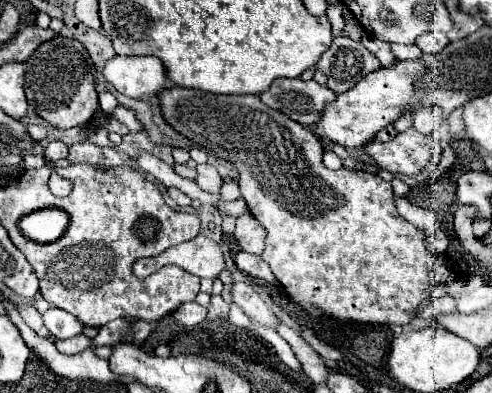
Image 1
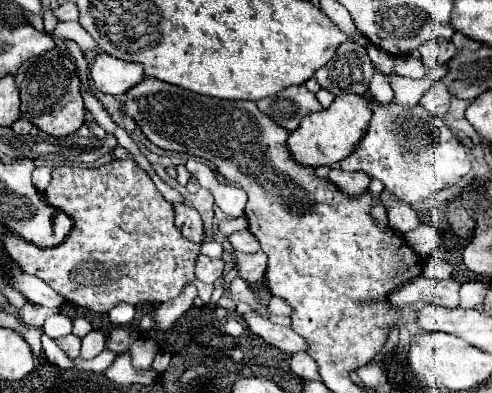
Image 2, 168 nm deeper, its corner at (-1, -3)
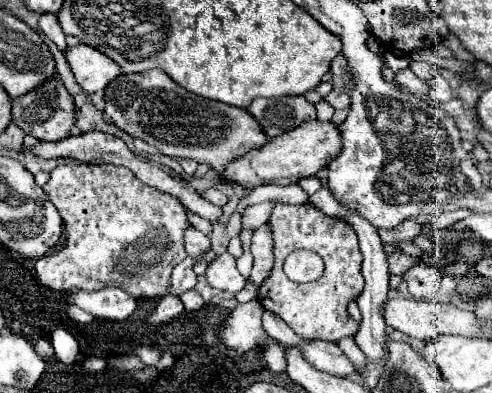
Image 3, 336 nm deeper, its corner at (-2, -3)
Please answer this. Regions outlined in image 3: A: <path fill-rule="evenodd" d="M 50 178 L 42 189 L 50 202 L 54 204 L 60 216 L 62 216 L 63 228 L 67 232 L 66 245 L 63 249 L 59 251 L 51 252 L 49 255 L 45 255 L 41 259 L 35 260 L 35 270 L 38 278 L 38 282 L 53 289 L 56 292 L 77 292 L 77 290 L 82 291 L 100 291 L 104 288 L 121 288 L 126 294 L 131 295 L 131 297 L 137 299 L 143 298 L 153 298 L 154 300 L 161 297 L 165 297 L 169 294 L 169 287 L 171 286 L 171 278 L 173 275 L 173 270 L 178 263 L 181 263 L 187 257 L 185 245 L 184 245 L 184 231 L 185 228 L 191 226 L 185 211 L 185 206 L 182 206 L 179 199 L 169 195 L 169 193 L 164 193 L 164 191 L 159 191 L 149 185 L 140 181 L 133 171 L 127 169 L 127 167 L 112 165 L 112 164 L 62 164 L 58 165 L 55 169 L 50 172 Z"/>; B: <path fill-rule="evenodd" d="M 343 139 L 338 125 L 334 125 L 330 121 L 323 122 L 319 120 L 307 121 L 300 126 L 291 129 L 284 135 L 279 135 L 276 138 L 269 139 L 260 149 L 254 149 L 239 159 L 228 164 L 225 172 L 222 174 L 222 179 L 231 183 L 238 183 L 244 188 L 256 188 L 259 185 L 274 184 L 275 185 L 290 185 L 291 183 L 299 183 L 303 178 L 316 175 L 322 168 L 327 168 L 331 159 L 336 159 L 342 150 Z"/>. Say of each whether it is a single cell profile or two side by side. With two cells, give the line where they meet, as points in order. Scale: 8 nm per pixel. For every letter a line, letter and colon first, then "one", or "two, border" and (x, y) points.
A: one
B: one

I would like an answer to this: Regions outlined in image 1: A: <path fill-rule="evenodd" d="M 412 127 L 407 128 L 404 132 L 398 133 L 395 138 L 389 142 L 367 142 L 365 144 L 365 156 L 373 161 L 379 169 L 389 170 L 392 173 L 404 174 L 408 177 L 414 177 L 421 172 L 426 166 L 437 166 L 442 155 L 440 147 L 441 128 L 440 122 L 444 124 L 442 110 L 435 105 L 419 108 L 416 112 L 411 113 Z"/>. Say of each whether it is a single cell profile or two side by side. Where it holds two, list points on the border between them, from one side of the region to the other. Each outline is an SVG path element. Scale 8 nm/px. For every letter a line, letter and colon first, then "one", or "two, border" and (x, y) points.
A: two, border (412, 127), (425, 135), (434, 130), (439, 131)

